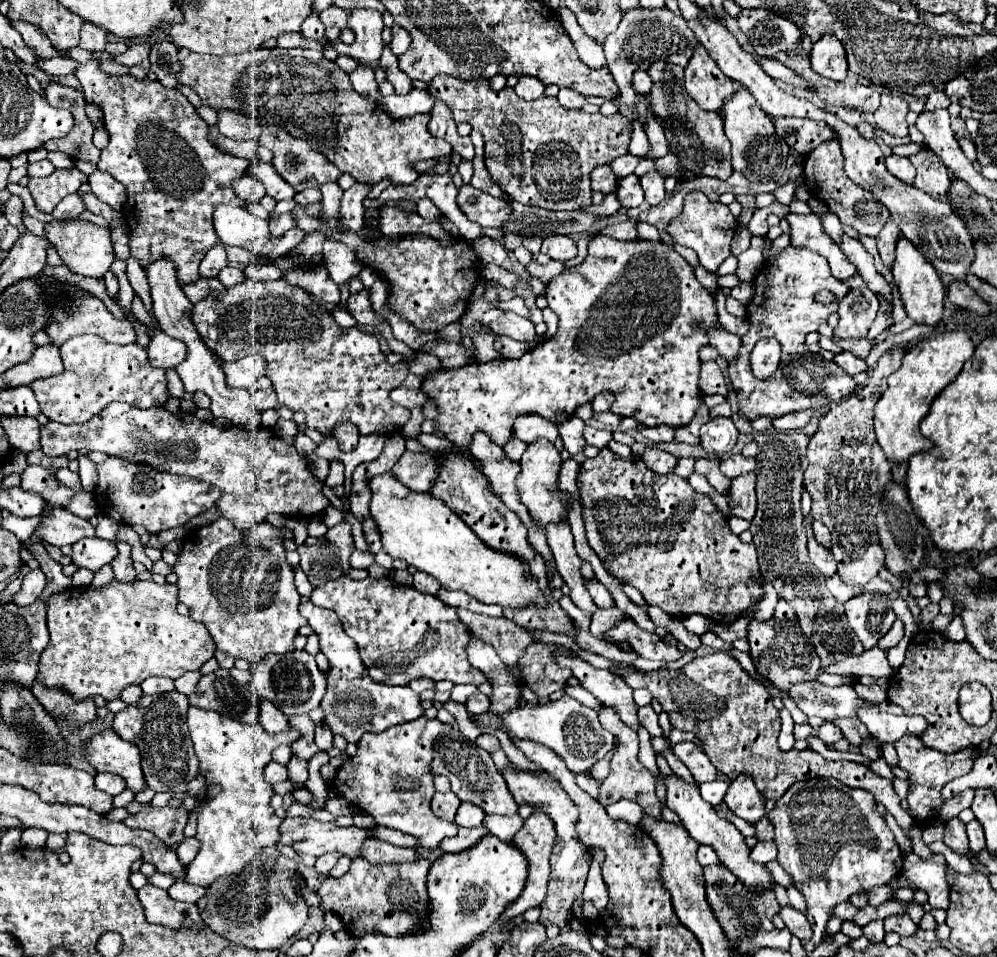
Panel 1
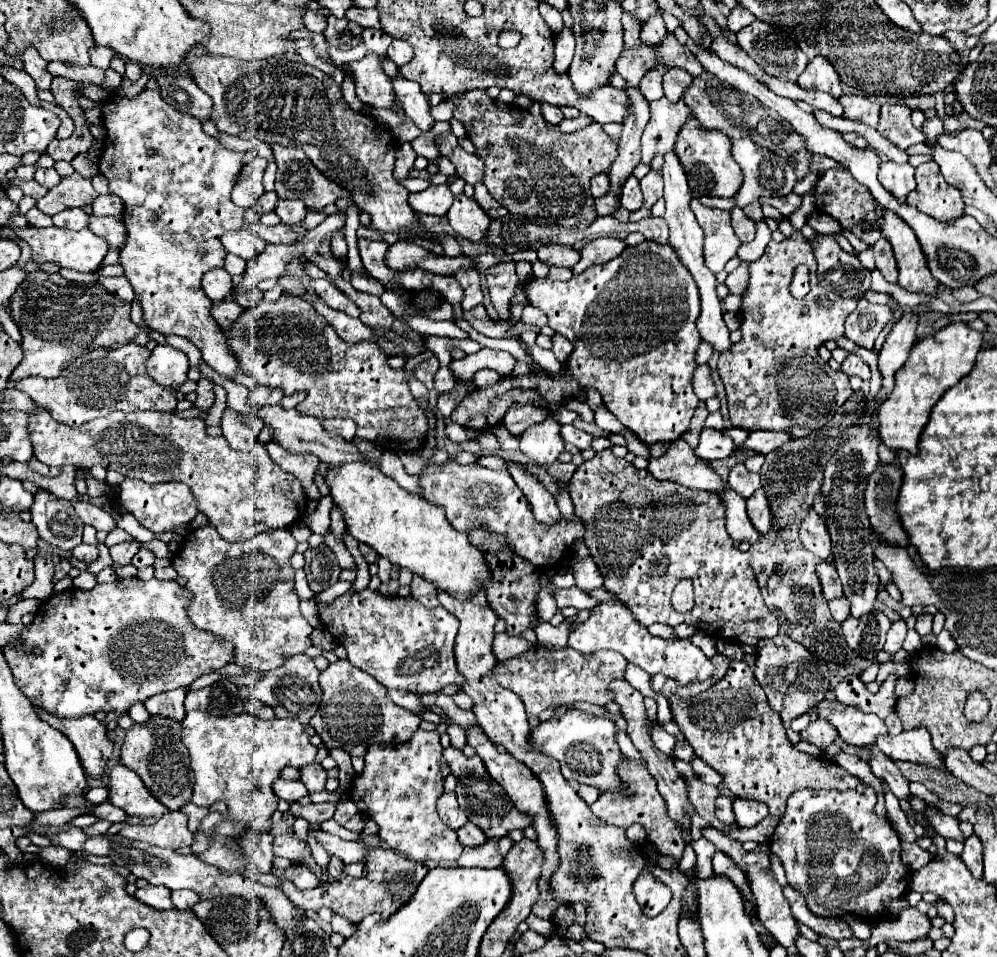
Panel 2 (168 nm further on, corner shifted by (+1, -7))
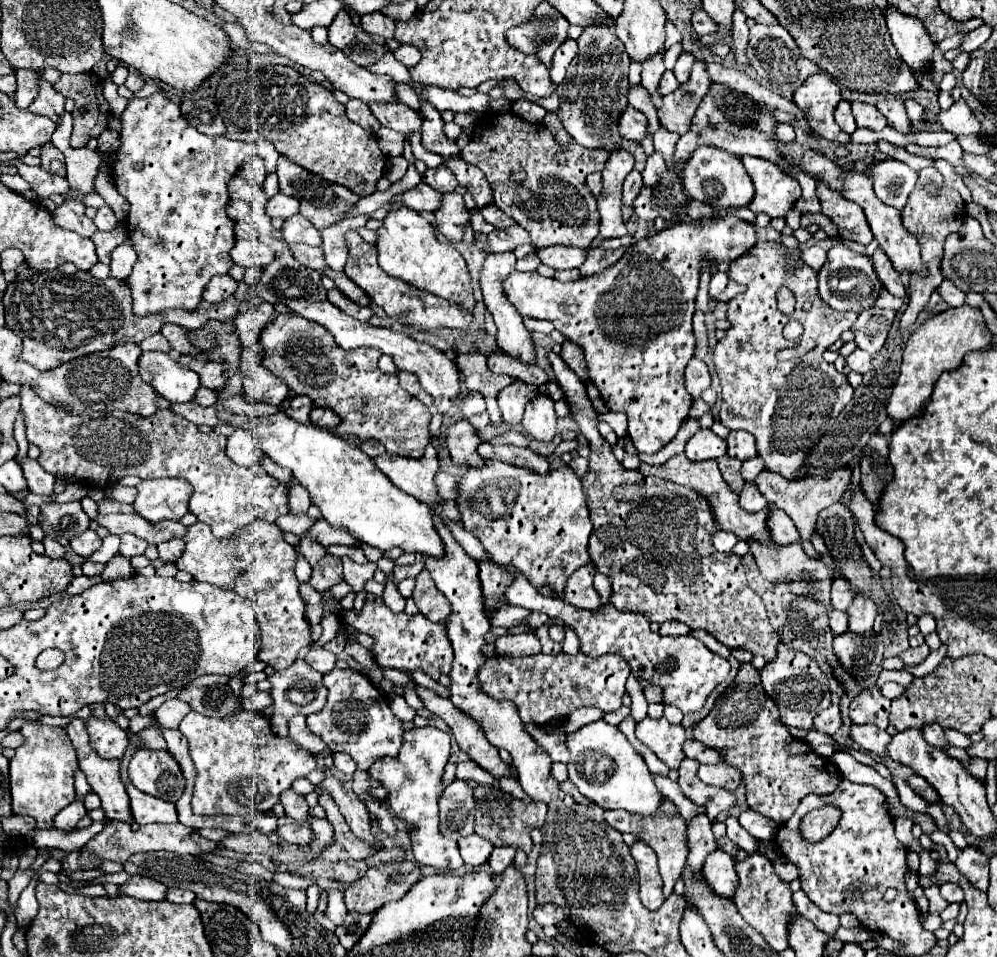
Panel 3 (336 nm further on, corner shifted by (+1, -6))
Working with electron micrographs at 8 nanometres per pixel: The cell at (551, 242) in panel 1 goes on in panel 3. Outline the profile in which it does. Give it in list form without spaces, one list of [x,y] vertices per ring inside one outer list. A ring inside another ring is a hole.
[[[544,247],[542,251],[536,251],[536,255],[552,269],[576,269],[586,259],[586,251],[578,247]]]

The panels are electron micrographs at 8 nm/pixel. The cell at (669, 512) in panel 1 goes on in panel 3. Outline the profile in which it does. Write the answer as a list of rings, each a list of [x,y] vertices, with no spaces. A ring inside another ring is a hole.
[[[550,353],[548,361],[552,363],[556,381],[562,385],[564,395],[572,403],[572,417],[578,421],[580,431],[588,439],[590,465],[582,477],[582,487],[588,497],[586,503],[590,511],[590,521],[594,523],[588,553],[596,569],[612,579],[612,595],[608,601],[620,611],[642,613],[648,621],[664,623],[676,619],[686,623],[690,629],[706,629],[710,635],[714,635],[720,643],[724,643],[730,649],[748,649],[750,653],[762,655],[768,661],[772,661],[780,637],[770,627],[768,613],[760,595],[756,595],[746,581],[742,557],[734,553],[720,553],[714,549],[712,537],[720,531],[720,527],[706,499],[702,499],[702,495],[688,487],[670,483],[660,477],[644,477],[640,471],[624,469],[616,461],[612,445],[596,429],[598,415],[592,409],[590,399],[586,397],[584,383],[576,377],[576,373],[572,373],[566,367],[566,363],[556,353]]]

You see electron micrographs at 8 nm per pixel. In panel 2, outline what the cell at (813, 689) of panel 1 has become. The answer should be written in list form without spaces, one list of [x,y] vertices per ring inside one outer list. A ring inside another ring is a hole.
[[[822,700],[822,704],[818,704],[818,712],[820,718],[830,720],[838,734],[854,746],[872,746],[878,736],[888,734],[884,720],[878,720],[878,716],[858,712],[858,708],[846,708],[836,700]]]

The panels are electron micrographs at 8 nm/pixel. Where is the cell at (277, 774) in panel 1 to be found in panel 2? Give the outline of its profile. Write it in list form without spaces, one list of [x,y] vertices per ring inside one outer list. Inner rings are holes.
[[[278,778],[274,782],[274,792],[278,798],[286,800],[286,802],[298,802],[300,798],[304,798],[308,794],[306,786],[298,780],[298,782],[290,782],[290,780],[284,780],[284,778]]]

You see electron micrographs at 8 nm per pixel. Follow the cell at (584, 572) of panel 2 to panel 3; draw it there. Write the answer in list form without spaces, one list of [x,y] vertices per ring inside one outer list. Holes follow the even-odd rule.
[[[602,573],[594,575],[594,589],[600,593],[602,605],[608,603],[608,597],[610,597],[610,579],[606,579],[606,575],[602,575]]]

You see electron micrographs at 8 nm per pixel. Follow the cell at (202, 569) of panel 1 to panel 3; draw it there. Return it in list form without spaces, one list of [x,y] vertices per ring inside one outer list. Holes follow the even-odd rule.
[[[256,519],[238,535],[230,539],[218,539],[212,535],[206,523],[198,521],[188,527],[184,543],[186,549],[176,561],[180,571],[190,573],[196,581],[230,589],[252,603],[262,631],[260,659],[266,665],[282,671],[294,663],[300,649],[312,645],[310,625],[304,617],[304,601],[298,593],[300,583],[294,575],[296,549],[284,541],[278,525]]]

